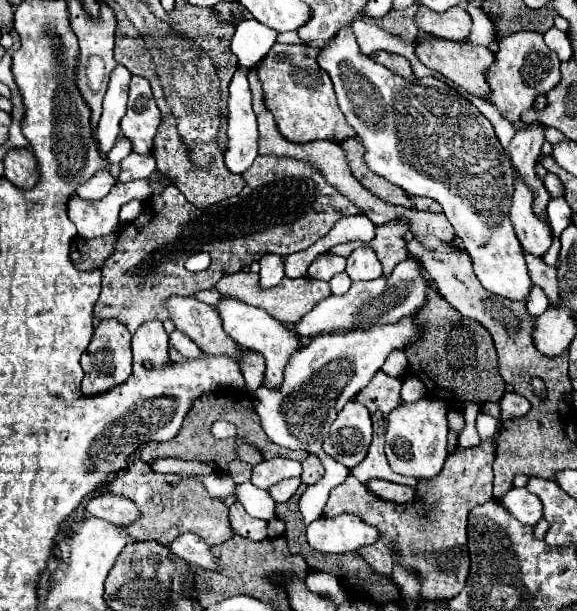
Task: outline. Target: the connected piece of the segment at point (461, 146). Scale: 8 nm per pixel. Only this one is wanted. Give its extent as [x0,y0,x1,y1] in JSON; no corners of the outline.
[318,24,532,300]

